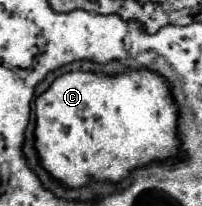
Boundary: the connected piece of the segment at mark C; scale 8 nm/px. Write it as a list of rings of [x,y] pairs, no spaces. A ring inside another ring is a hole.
[[[131,68],[129,72],[113,78],[91,72],[63,74],[51,84],[47,92],[37,98],[35,114],[35,146],[39,150],[41,162],[57,180],[69,188],[85,186],[91,178],[117,182],[137,166],[149,164],[153,160],[165,160],[169,156],[179,156],[177,106],[167,80],[157,72]]]

